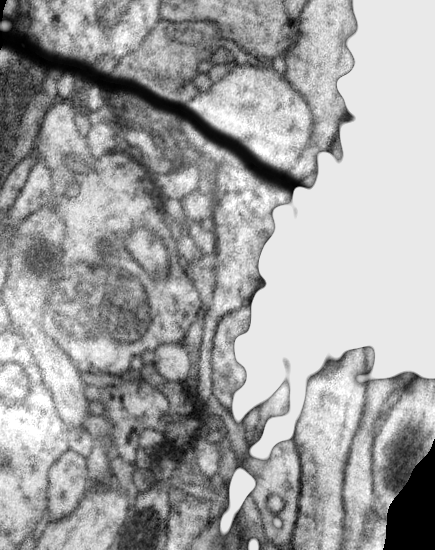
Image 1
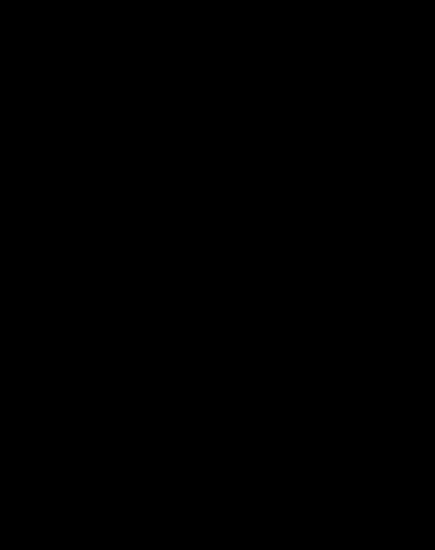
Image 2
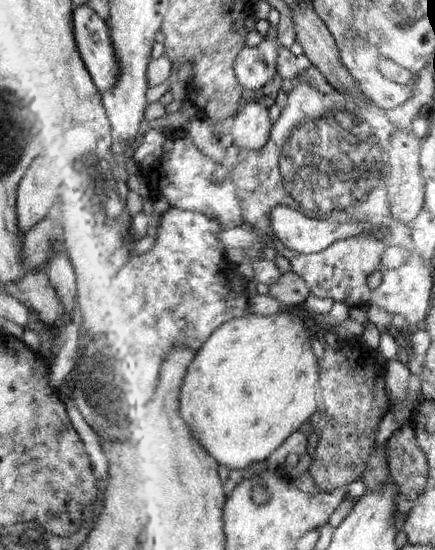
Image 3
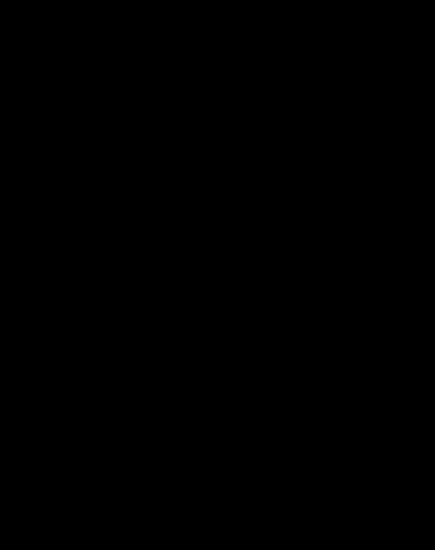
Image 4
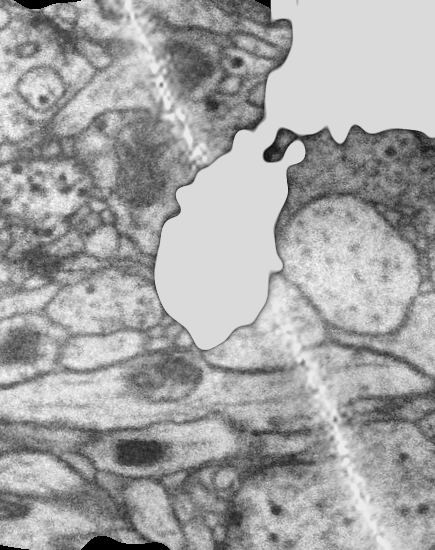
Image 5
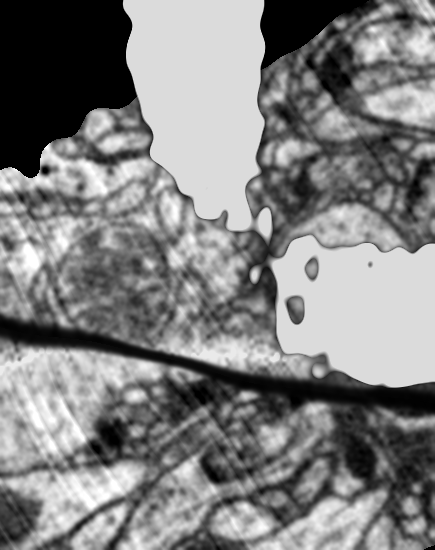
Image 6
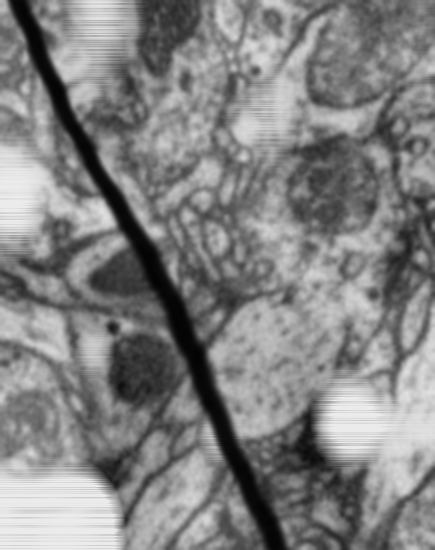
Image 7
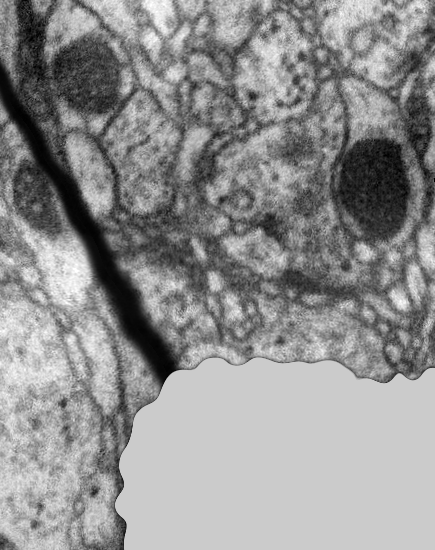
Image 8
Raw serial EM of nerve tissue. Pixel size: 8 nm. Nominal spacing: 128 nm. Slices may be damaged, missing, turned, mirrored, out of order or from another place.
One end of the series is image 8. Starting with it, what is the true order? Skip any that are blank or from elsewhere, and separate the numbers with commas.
8, 5, 1, 3, 6, 7

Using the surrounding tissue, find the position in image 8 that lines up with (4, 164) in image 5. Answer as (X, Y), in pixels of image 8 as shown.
(289, 14)

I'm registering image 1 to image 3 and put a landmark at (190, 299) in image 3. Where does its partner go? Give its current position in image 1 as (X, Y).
(265, 204)

